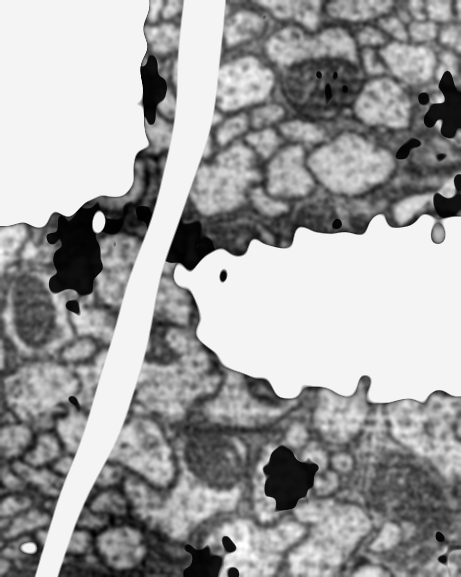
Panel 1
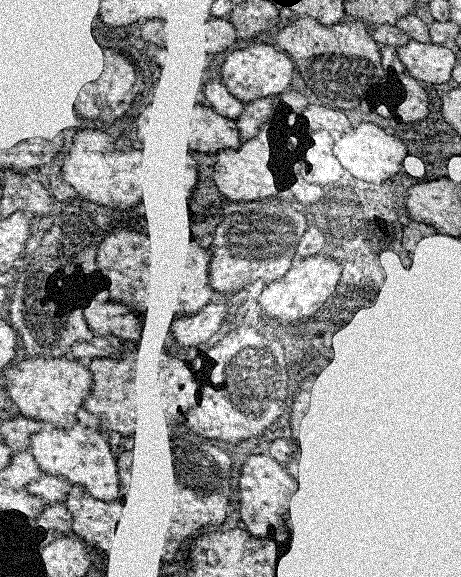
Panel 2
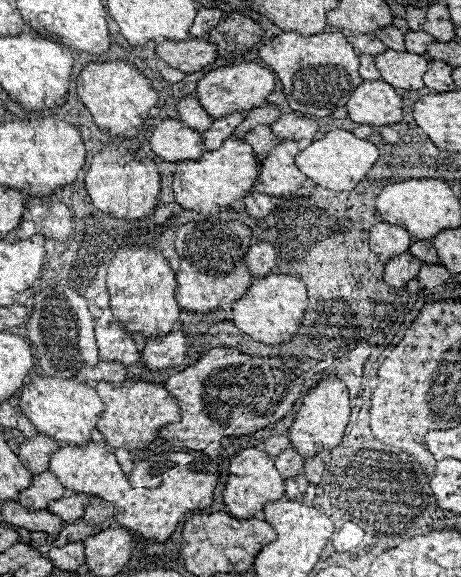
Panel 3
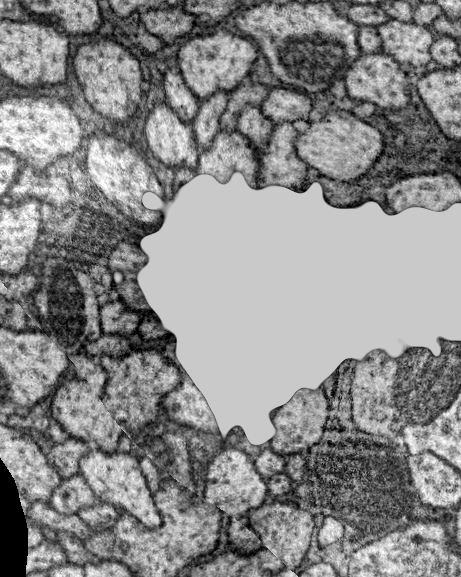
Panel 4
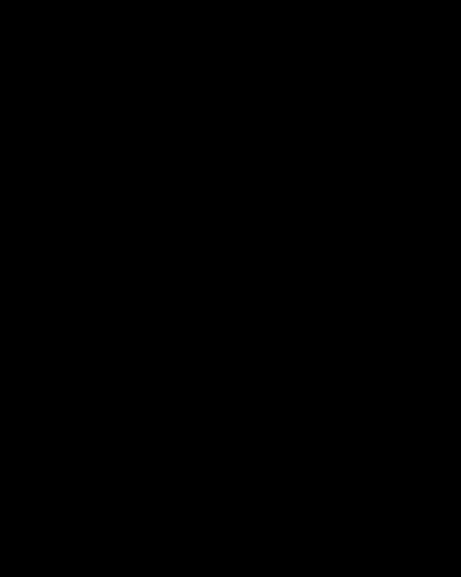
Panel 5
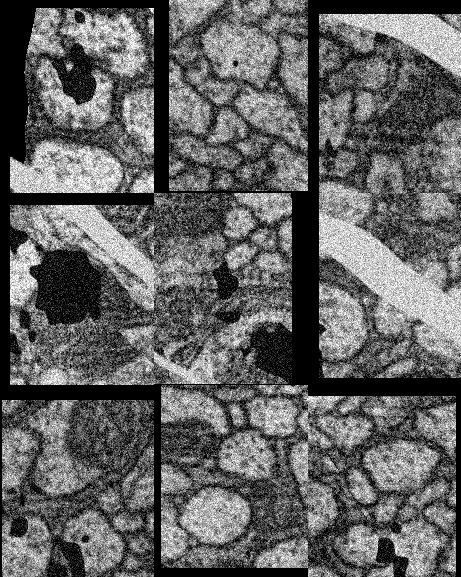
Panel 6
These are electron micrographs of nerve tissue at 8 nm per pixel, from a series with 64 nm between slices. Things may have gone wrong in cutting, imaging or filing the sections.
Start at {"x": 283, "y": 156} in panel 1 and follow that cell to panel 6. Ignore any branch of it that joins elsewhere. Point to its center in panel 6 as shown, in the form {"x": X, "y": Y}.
{"x": 167, "y": 541}

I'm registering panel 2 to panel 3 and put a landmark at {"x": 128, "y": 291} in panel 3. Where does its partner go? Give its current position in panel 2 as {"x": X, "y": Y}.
{"x": 124, "y": 278}

